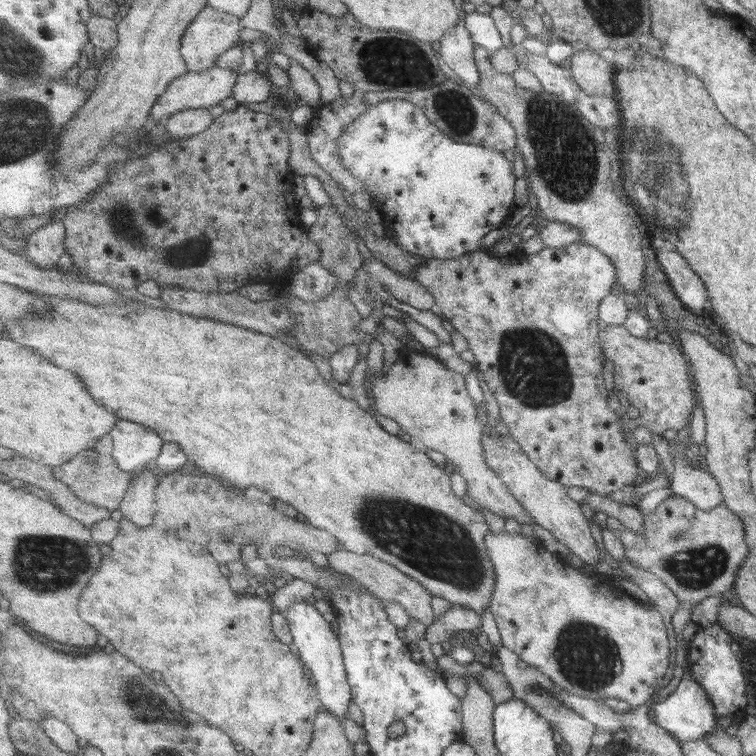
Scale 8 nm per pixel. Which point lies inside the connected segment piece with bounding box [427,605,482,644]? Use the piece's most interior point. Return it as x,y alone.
460,618

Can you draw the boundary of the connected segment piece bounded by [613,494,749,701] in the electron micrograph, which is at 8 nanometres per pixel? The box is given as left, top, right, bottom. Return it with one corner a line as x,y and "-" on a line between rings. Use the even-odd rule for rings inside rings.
672,494
660,502
654,512
642,513
644,532
634,533
624,527
624,531
613,534
624,547
625,558
634,566
658,576
660,580
678,597
678,610
672,618
676,634
677,647
673,677
667,687
657,691
659,701
664,701
676,688
683,677
683,665
689,654
688,641
684,639
683,630
691,619
691,608
706,596
721,595
733,587
742,562
748,556
748,546
744,540
742,520
726,505
720,503
708,511
692,504
687,498

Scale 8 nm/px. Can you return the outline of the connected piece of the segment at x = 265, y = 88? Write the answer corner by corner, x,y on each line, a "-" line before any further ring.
257,70
248,72
238,79
234,97
239,104
250,102
266,102
274,90
274,83
267,71

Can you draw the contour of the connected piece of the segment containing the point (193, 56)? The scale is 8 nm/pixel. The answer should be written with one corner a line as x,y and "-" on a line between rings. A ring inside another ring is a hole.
208,6
190,25
183,40
182,52
189,65
190,72
207,72
210,68
217,66
221,55
225,55
232,48
242,45
242,30
244,28
246,25
242,23
241,16
224,12
214,6

